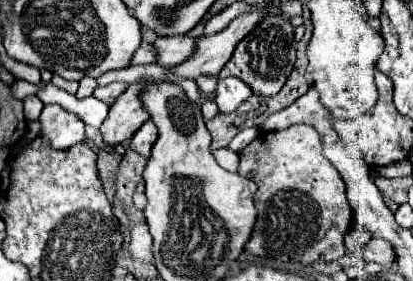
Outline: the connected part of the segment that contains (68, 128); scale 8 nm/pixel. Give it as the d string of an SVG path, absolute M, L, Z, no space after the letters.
M46 105L40 115L40 123L40 135L48 137L54 149L68 149L84 141L84 123L78 115L68 113L60 105Z

